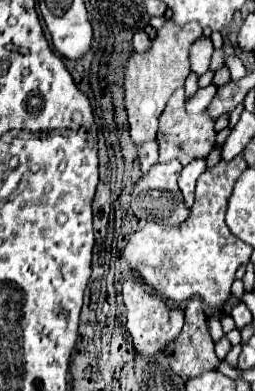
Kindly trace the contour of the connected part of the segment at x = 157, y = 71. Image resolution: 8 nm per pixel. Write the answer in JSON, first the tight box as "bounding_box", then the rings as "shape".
{"bounding_box":[123,19,201,145],"shape":[[[167,19],[165,25],[157,31],[155,39],[151,41],[151,47],[145,53],[133,51],[131,57],[127,59],[127,63],[125,63],[125,79],[123,79],[125,111],[127,111],[127,119],[129,119],[129,135],[131,135],[135,145],[141,145],[145,141],[155,141],[155,137],[157,137],[157,115],[161,115],[169,95],[177,87],[183,87],[187,75],[191,73],[191,69],[189,69],[189,47],[193,45],[193,41],[197,37],[201,37],[201,25],[199,23],[187,23],[183,27],[177,27],[171,19]]]}

